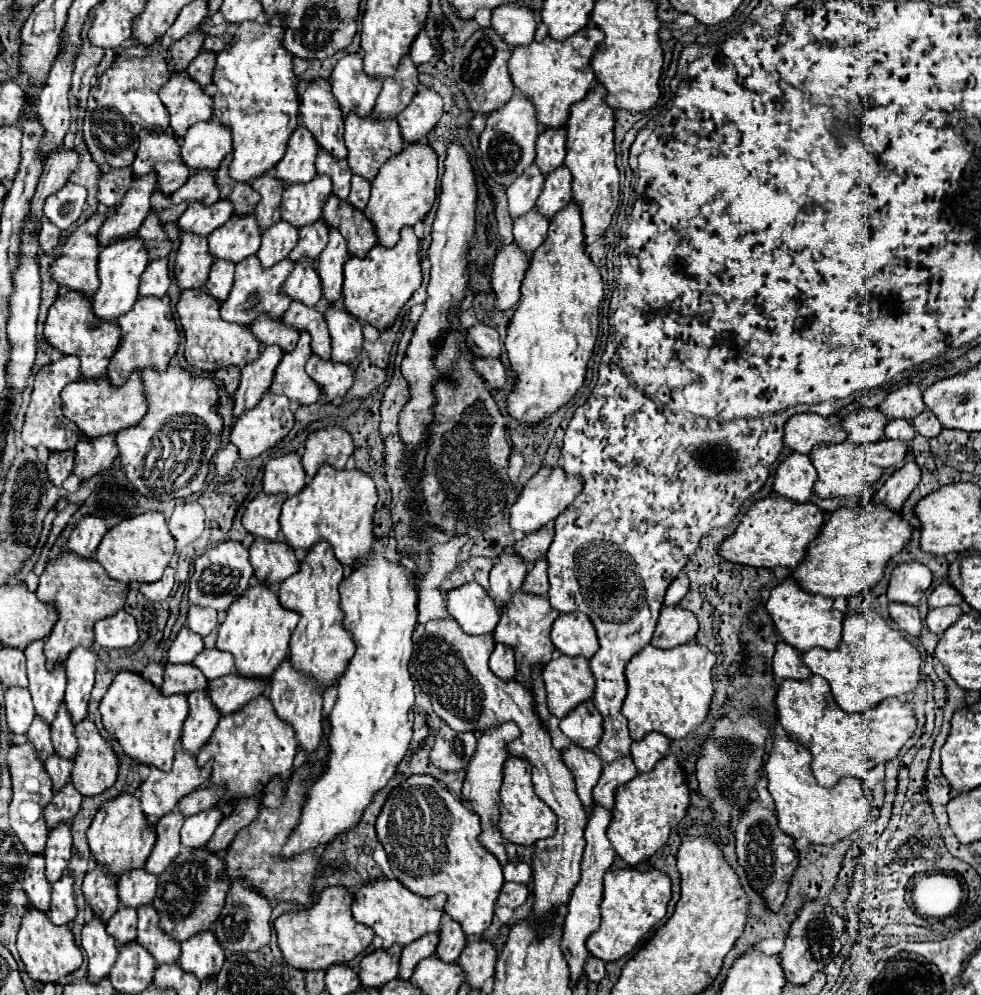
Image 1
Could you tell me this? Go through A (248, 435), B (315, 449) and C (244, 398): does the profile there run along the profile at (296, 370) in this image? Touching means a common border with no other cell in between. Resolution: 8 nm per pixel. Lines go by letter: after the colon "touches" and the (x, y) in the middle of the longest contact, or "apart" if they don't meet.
A: touches (281, 394)
B: apart
C: touches (274, 371)

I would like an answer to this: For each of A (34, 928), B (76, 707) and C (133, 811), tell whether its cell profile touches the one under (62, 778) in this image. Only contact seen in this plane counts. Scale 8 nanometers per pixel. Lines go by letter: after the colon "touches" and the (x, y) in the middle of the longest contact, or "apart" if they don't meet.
A: apart
B: apart
C: apart

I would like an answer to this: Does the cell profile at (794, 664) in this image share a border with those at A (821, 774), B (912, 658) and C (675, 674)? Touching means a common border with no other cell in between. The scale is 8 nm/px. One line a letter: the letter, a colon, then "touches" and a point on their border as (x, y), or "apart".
A: touches (798, 679)
B: touches (805, 664)
C: apart

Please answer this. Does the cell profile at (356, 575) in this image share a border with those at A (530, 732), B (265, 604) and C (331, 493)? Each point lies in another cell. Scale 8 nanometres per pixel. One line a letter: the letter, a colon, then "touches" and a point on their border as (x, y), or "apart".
A: touches (411, 655)
B: apart
C: touches (361, 559)

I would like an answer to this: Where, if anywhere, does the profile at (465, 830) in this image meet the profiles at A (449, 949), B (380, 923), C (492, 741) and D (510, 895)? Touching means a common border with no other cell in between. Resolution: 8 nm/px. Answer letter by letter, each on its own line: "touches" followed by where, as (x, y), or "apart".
A: touches (461, 928)
B: touches (421, 895)
C: touches (481, 843)
D: touches (499, 892)

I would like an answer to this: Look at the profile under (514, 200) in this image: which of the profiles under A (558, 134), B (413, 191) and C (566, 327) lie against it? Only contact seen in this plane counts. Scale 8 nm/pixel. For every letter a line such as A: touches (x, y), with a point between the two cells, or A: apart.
A: touches (540, 168)
B: apart
C: apart

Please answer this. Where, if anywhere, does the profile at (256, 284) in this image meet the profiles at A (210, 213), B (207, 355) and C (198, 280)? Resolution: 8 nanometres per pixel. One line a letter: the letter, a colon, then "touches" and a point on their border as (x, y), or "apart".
A: apart
B: touches (228, 320)
C: apart

